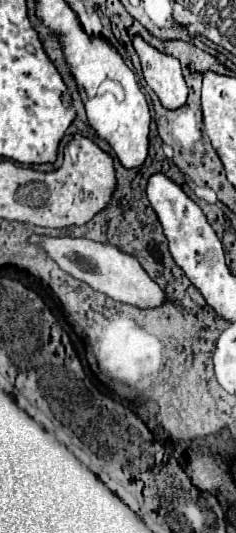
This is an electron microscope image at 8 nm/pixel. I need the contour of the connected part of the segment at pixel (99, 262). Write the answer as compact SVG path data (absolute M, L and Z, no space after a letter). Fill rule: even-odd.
M31 236L29 242L39 244L47 250L47 254L73 278L87 282L91 288L111 296L117 302L133 304L139 308L151 308L165 302L163 290L147 276L135 256L125 254L109 244L99 244L87 238L47 238L47 236Z

